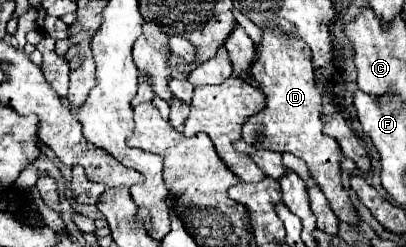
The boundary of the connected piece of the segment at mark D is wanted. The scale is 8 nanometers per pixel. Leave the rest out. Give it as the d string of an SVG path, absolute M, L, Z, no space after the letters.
M266 29L262 43L256 47L256 57L258 59L252 63L250 75L266 95L266 109L244 123L242 139L254 147L262 145L268 151L288 151L300 157L308 165L310 175L318 181L318 187L324 191L336 217L356 227L360 223L360 217L340 181L342 151L336 139L322 133L322 97L314 83L310 47L306 47L302 39L294 39L280 29Z

